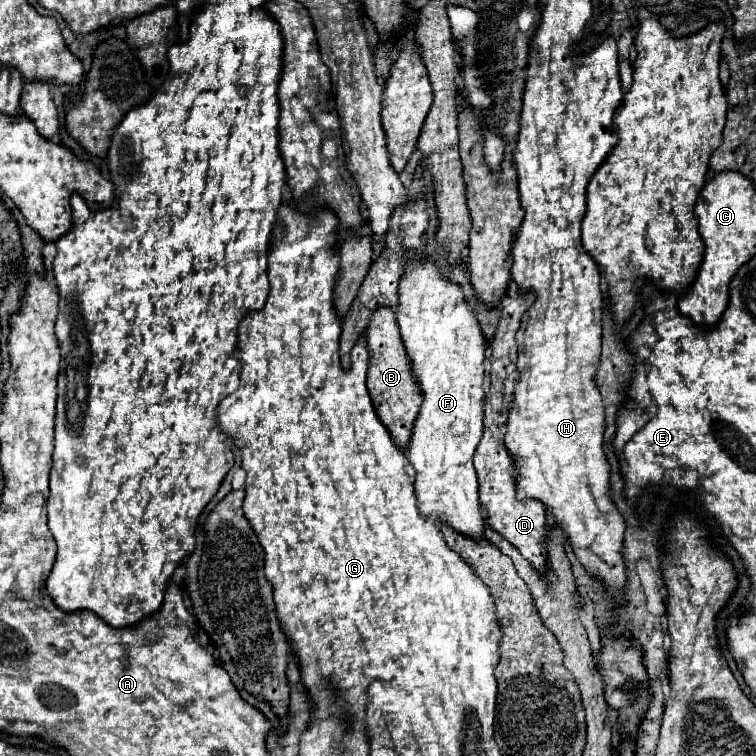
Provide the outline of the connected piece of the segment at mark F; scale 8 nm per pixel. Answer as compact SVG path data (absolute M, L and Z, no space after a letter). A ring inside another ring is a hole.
M422 257L422 259L410 259L406 261L406 273L400 281L398 291L398 325L400 333L406 345L406 351L412 359L412 373L416 375L416 381L422 387L424 403L420 409L420 415L416 419L410 447L406 451L406 457L416 469L416 483L414 493L418 499L420 515L430 517L434 523L446 523L450 529L458 531L460 535L466 535L470 539L484 539L484 513L478 501L478 479L472 465L474 451L482 439L484 431L484 353L486 353L486 337L480 331L480 325L464 301L464 293L458 285L446 281L438 267Z

